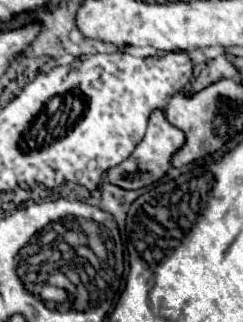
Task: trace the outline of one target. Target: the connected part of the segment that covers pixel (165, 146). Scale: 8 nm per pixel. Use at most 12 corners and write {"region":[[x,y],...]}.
{"region":[[163,109],[129,159],[107,171],[121,189],[159,181],[185,143]]}

